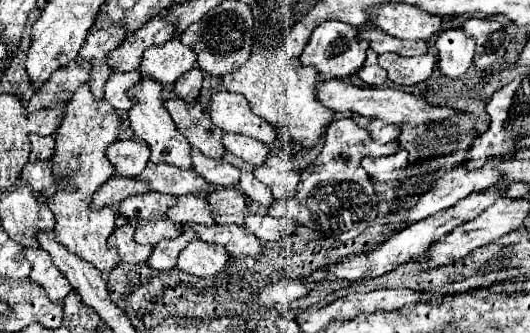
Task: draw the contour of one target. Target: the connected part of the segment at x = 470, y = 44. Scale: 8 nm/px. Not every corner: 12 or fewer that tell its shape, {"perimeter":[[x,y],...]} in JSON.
{"perimeter":[[460,26],[438,40],[438,68],[460,78],[472,64],[474,40]]}

